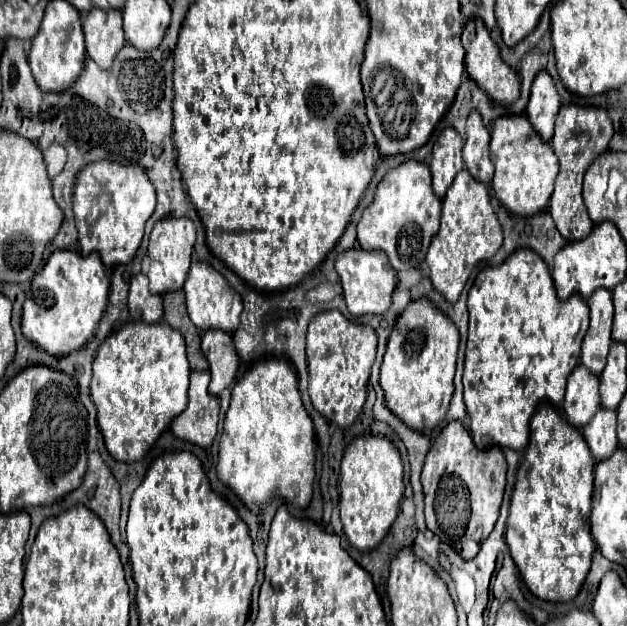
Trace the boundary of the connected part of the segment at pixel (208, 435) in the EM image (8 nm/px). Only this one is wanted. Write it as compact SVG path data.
M194 371L190 375L188 407L172 421L172 433L178 439L190 441L200 447L210 447L218 431L220 403L208 393L210 373Z

